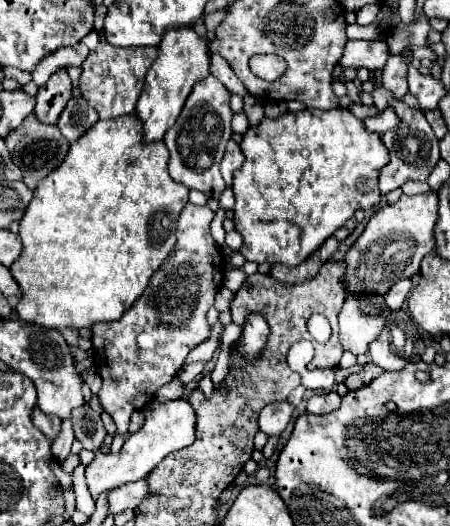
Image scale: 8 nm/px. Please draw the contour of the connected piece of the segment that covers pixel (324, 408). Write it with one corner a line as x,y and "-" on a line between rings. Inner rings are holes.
329,392
323,396
311,396
307,400
307,410
311,414
329,414
341,406
341,396
337,392

